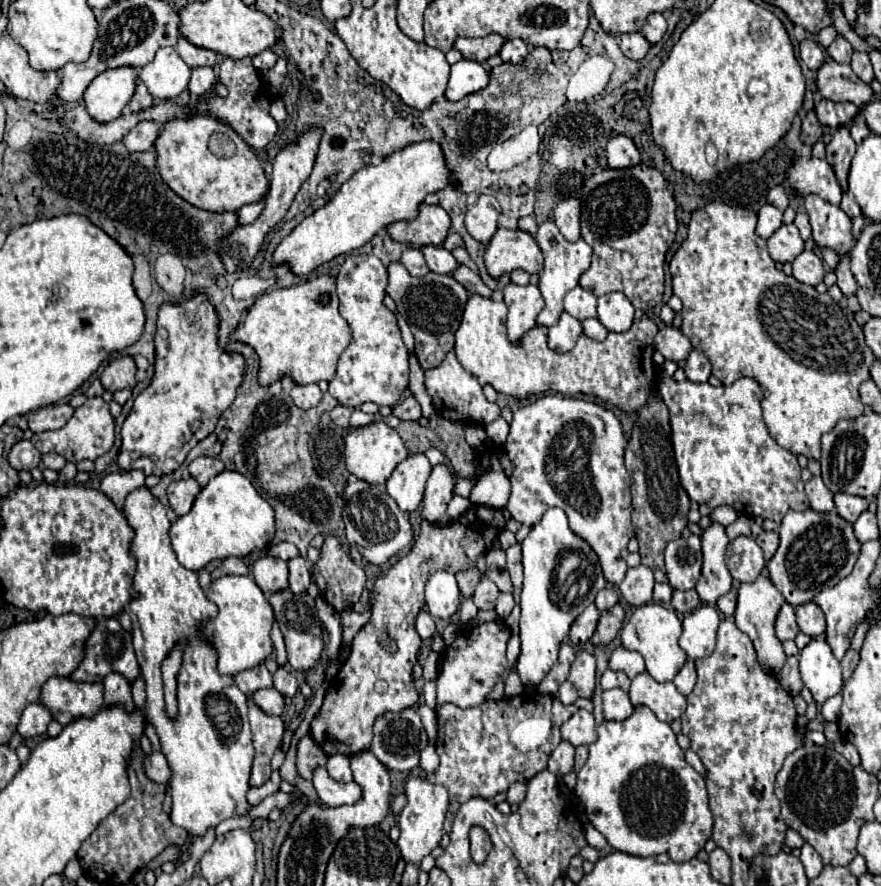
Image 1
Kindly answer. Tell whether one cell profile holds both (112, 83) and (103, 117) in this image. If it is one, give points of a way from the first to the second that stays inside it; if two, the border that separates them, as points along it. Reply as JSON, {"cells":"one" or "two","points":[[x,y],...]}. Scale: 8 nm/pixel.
{"cells":"one","points":[[107,100]]}

